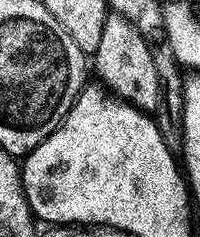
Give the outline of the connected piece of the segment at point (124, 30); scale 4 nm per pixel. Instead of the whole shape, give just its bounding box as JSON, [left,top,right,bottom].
[93,16,161,112]

